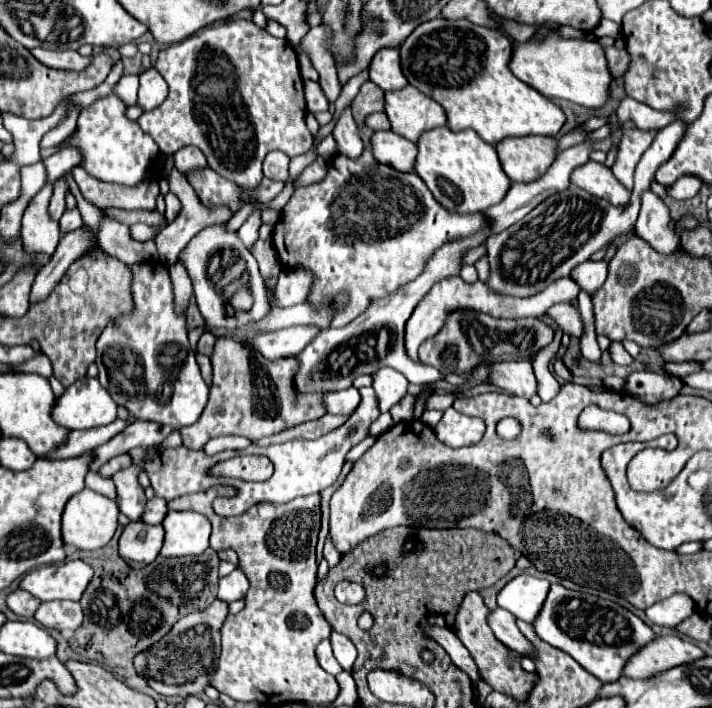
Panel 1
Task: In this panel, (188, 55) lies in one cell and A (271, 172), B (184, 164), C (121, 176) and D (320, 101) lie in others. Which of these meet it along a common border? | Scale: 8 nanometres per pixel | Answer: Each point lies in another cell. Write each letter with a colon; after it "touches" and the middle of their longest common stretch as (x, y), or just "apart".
A: touches (267, 154)
B: touches (193, 146)
C: touches (149, 135)
D: touches (304, 95)

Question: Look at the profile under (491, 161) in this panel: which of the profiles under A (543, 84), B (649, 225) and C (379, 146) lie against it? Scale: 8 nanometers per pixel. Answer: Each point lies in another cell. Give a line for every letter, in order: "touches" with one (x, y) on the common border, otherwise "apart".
A: apart
B: apart
C: touches (416, 157)

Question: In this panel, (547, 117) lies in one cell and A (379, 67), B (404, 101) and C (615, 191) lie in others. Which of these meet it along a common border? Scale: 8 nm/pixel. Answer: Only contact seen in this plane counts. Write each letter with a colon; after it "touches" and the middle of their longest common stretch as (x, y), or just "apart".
A: touches (401, 67)
B: touches (433, 99)
C: apart

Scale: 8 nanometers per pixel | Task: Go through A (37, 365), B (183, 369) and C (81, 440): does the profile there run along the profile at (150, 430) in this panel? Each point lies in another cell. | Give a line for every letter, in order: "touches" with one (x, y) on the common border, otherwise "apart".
A: apart
B: touches (156, 422)
C: touches (114, 435)

